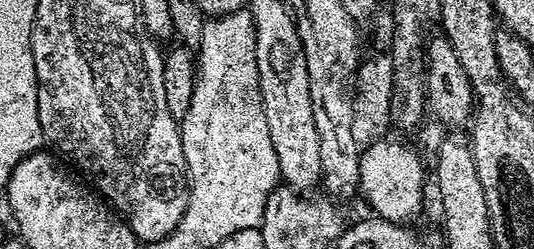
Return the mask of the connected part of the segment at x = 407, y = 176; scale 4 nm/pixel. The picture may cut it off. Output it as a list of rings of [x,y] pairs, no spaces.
[[[383,138],[363,149],[359,191],[381,219],[407,223],[420,210],[424,190],[424,168],[419,156],[410,148]]]

